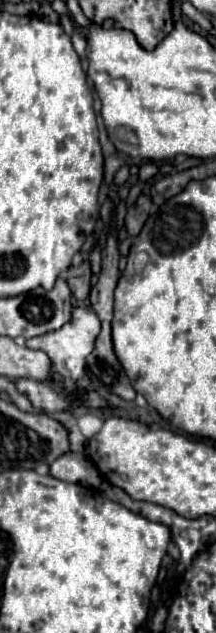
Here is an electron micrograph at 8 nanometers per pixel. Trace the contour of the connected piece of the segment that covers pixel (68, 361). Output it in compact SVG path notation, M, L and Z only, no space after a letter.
M75 308L71 320L63 328L47 332L47 334L37 336L37 338L31 338L25 344L27 344L27 348L43 350L49 356L53 374L59 374L65 380L75 382L85 374L85 360L93 352L93 344L95 344L95 338L99 334L99 330L101 330L101 322L97 320L97 314L91 308Z

